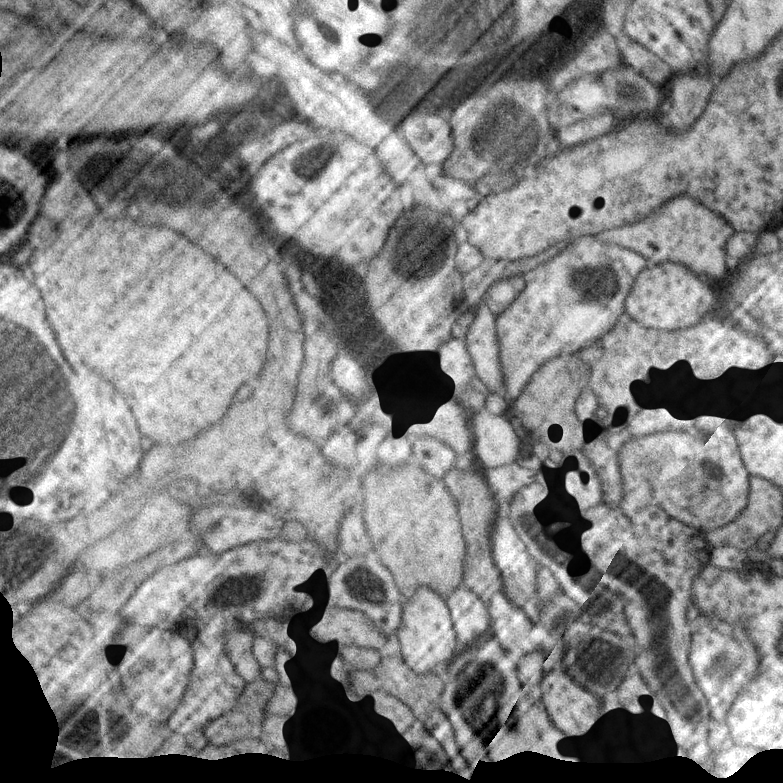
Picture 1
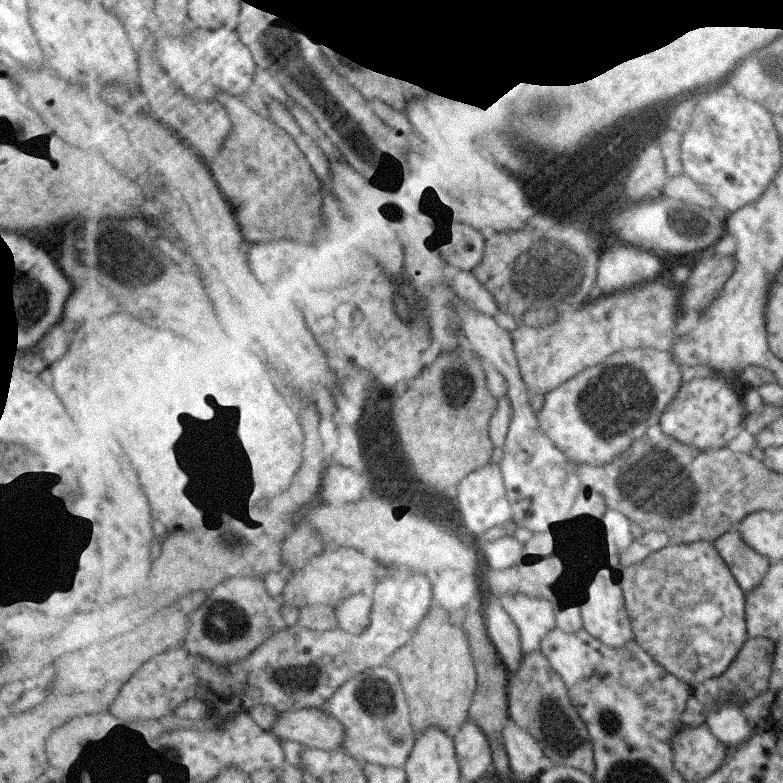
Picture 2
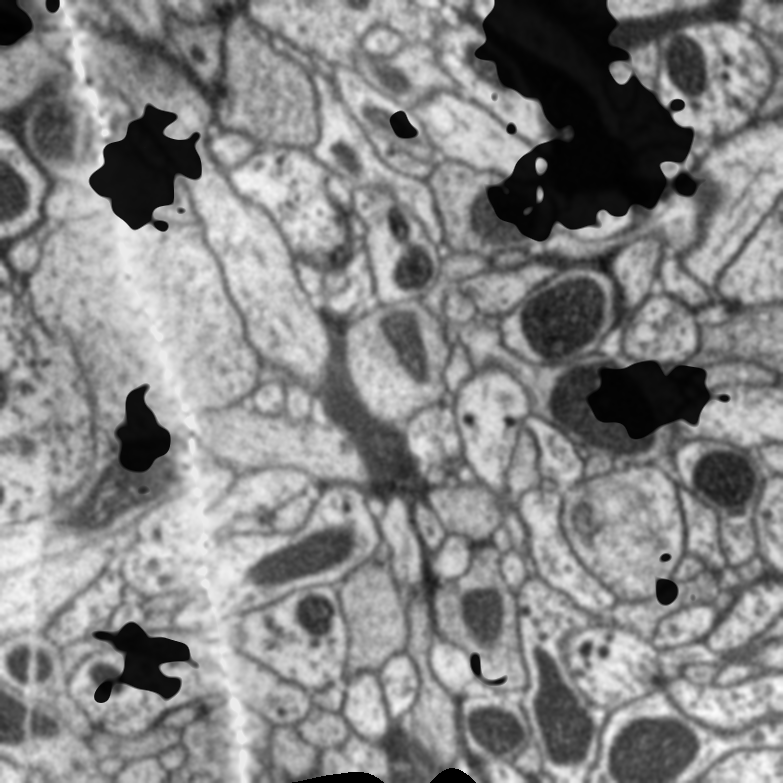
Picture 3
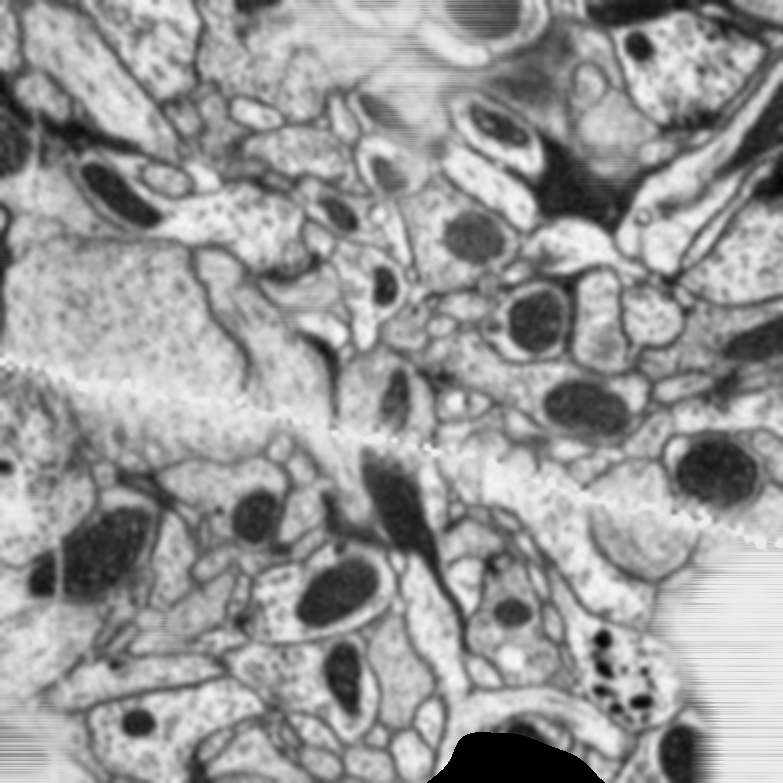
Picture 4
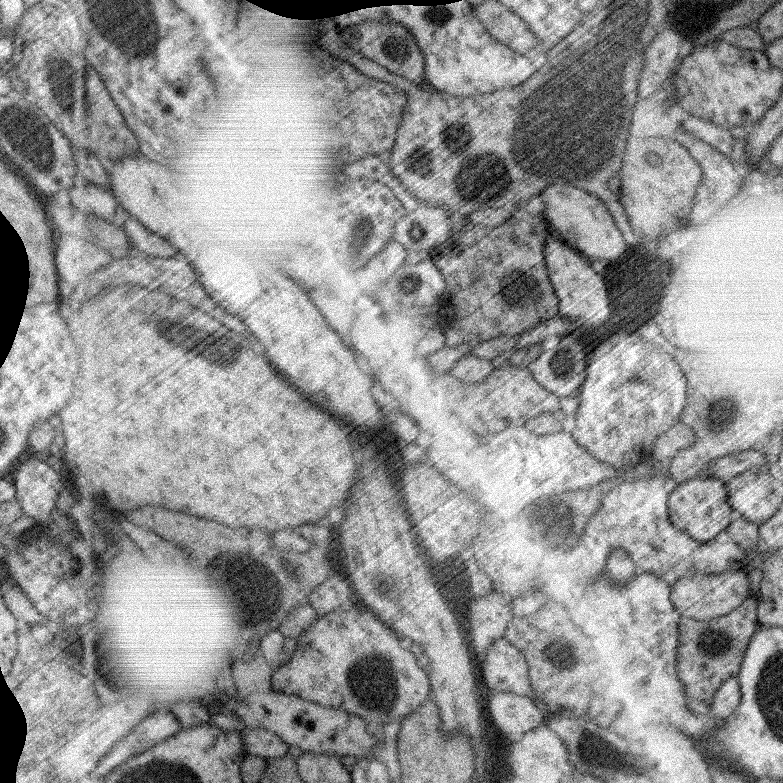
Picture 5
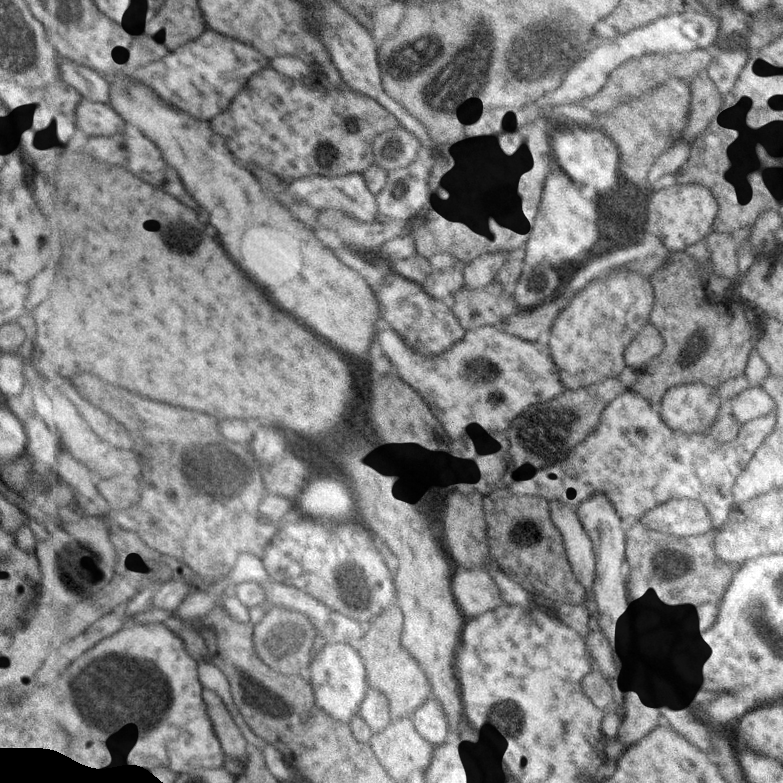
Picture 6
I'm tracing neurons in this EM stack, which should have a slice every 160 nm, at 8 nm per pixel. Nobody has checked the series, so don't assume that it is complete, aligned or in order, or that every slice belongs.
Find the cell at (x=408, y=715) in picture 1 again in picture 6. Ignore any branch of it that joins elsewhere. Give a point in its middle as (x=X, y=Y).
(x=402, y=751)

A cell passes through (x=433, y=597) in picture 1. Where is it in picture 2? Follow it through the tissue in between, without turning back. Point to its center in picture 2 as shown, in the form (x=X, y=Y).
(x=433, y=770)

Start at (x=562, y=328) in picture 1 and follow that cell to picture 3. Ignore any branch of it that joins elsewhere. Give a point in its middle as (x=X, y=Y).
(x=571, y=318)

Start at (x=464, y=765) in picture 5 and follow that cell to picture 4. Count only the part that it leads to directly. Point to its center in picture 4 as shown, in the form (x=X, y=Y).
(x=407, y=682)

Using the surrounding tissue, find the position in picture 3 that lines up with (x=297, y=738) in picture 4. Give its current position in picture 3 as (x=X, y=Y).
(x=260, y=704)

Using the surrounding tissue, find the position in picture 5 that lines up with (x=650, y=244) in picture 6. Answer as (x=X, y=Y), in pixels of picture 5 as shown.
(x=671, y=335)

